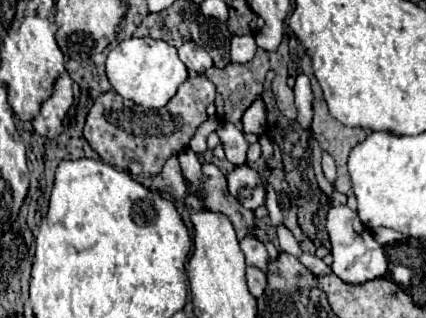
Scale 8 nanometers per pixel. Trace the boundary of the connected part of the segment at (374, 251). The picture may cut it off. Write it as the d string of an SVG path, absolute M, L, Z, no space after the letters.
M334 192L334 202L332 202L330 210L328 210L326 230L328 230L330 242L332 242L332 256L334 256L332 272L342 282L360 284L360 282L368 282L368 280L384 276L384 272L388 270L388 262L384 260L382 246L372 238L370 230L360 222L358 214L348 208L346 196L340 194L340 192Z

